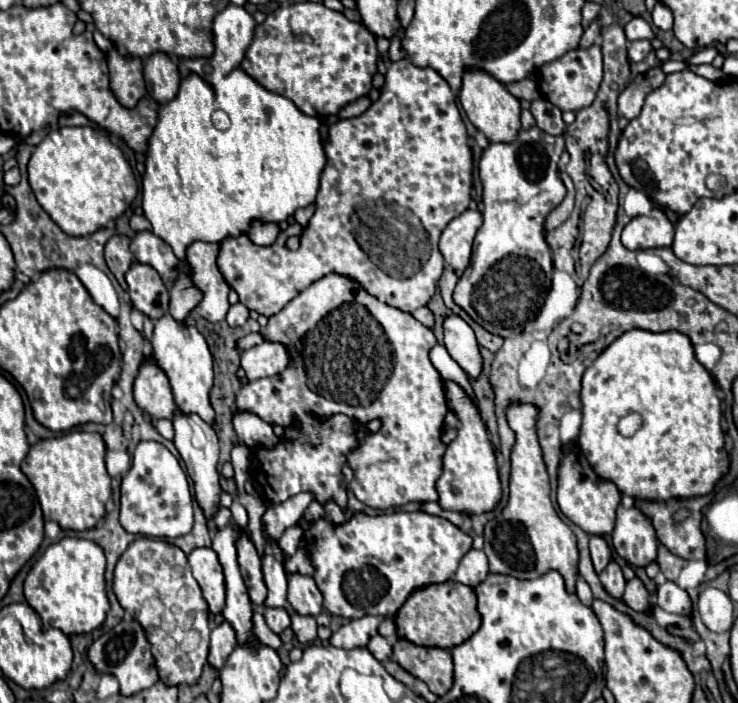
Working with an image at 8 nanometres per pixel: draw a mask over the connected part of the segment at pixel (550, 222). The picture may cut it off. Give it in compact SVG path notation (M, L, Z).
M566 171L560 173L560 179L564 181L568 193L566 193L564 201L562 201L556 209L552 209L552 211L548 213L548 217L546 217L546 225L544 225L546 231L552 231L552 229L556 229L558 225L562 225L562 223L570 217L570 213L572 213L572 209L574 209L574 195L576 195L576 191L574 191L572 179L570 179L570 175L568 175Z

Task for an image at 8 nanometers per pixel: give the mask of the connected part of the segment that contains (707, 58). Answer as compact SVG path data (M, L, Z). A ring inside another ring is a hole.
M706 47L706 49L702 49L694 53L690 58L686 60L686 62L693 65L711 64L717 54L718 51L715 47Z

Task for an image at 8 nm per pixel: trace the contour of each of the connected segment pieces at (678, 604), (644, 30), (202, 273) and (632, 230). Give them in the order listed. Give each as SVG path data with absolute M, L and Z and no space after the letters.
M666 581L658 587L658 607L668 613L686 613L690 615L692 603L684 589L680 589L674 581Z
M632 17L630 23L624 25L624 33L630 41L634 41L634 39L654 39L654 33L652 33L648 21L642 19L642 17Z
M192 243L188 247L186 259L194 271L194 283L198 283L198 287L202 287L202 291L206 291L202 303L198 305L198 313L200 317L216 323L222 321L228 313L228 291L230 285L226 283L226 279L222 277L216 259L218 259L218 243Z
M654 207L648 215L634 217L622 231L622 243L632 251L650 247L670 247L672 239L674 225L658 207Z

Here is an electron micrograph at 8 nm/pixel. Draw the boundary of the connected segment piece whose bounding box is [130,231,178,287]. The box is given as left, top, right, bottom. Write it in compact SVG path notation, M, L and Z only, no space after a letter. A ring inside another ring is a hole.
M140 231L140 233L136 233L136 237L130 243L130 251L134 253L136 261L152 265L164 279L166 287L172 285L172 281L178 275L176 273L178 259L172 253L172 247L168 243L158 239L152 231Z

